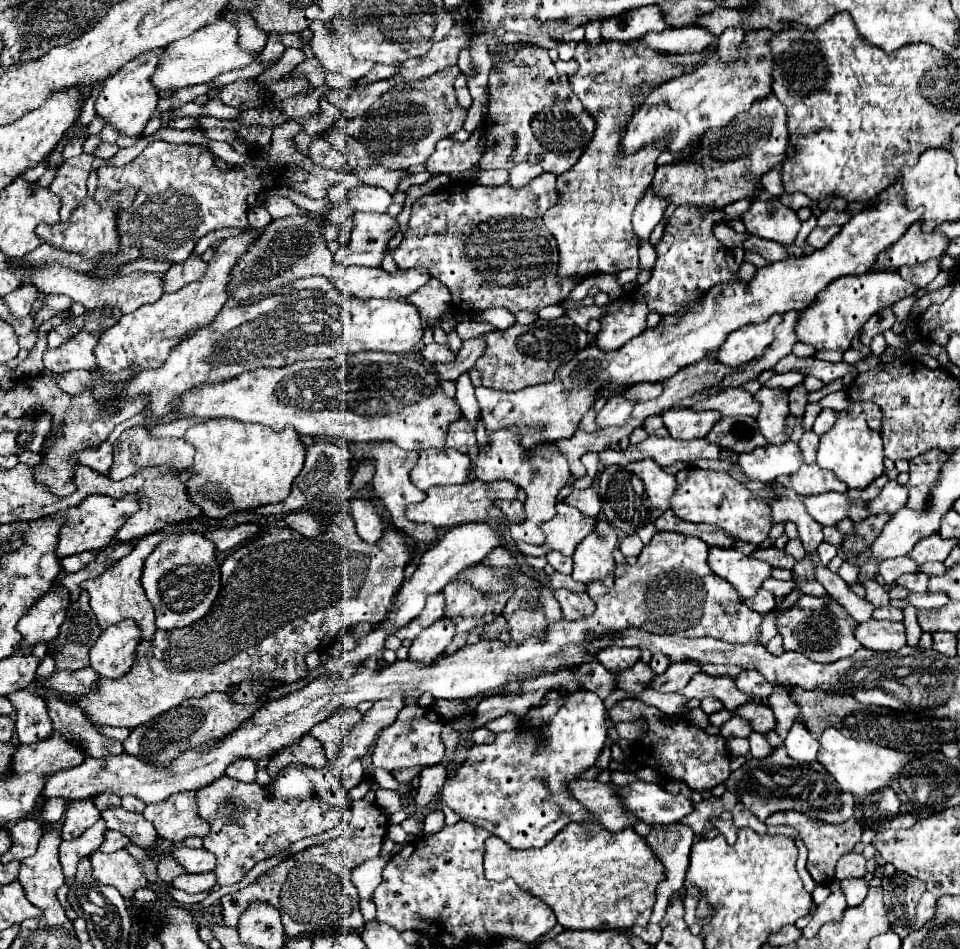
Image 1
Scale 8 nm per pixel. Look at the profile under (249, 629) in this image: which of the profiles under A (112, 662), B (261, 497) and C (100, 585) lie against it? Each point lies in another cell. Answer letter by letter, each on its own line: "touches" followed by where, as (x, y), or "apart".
A: touches (128, 670)
B: apart
C: touches (151, 637)

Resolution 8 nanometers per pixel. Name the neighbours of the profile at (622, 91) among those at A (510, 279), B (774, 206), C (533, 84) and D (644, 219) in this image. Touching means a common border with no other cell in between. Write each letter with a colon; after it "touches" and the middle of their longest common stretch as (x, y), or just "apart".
A: touches (553, 235)
B: apart
C: touches (593, 120)
D: touches (632, 216)

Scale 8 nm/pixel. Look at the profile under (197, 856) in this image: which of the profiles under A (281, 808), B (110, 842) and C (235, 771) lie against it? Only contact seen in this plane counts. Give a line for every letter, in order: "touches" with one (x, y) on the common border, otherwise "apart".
A: touches (213, 854)
B: apart
C: apart

